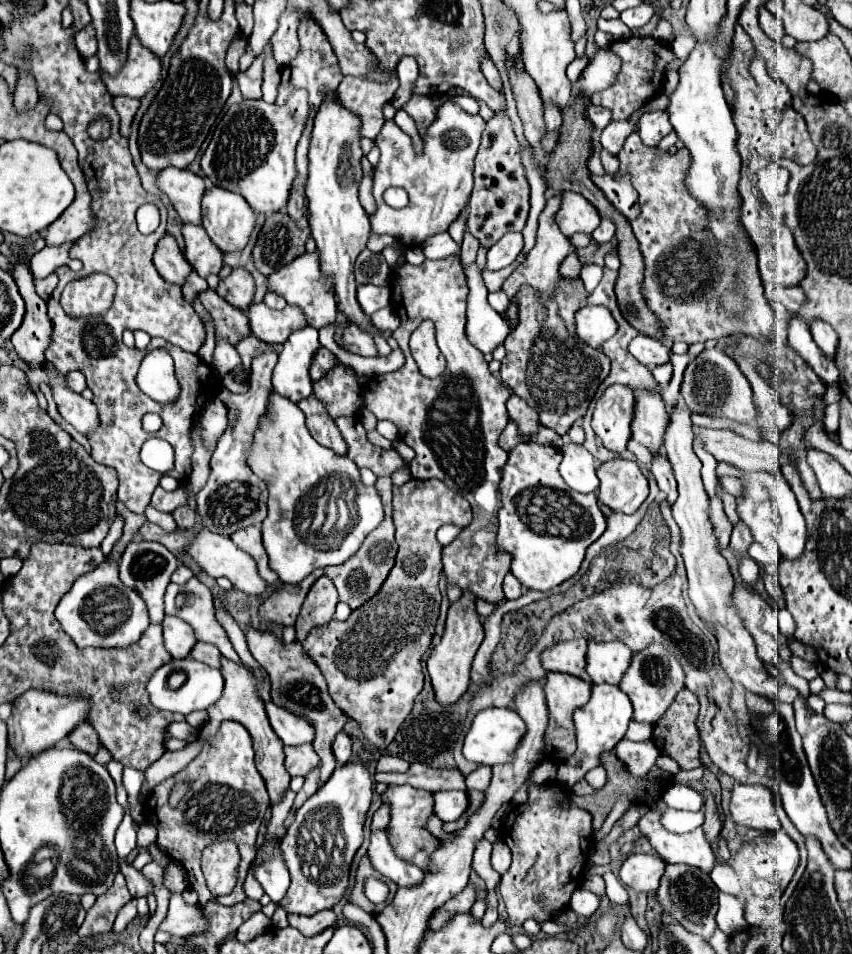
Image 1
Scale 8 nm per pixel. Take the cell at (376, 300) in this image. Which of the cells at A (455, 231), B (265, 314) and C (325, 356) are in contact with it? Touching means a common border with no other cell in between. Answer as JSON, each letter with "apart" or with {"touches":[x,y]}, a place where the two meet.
{"A":"apart","B":"apart","C":"apart"}

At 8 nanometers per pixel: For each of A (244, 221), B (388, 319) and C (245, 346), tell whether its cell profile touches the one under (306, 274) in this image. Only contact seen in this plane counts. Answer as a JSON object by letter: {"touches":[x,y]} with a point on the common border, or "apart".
{"A":"apart","B":"apart","C":"apart"}

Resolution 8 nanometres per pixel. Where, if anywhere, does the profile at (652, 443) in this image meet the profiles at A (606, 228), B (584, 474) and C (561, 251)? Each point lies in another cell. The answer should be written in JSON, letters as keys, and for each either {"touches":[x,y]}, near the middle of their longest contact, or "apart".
{"A":"apart","B":"apart","C":"apart"}

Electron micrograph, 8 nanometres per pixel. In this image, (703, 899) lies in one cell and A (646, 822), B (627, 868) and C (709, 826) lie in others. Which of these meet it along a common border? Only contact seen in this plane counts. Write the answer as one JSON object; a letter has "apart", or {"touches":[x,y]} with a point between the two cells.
{"A":{"touches":[689,865]},"B":{"touches":[660,879]},"C":"apart"}

